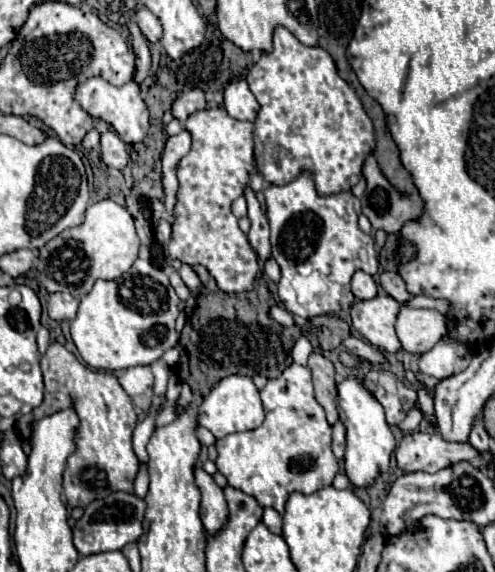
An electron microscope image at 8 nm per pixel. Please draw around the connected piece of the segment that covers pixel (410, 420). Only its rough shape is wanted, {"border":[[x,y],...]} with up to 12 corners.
{"border":[[420,412],[408,414],[398,427],[403,432],[416,431]]}

